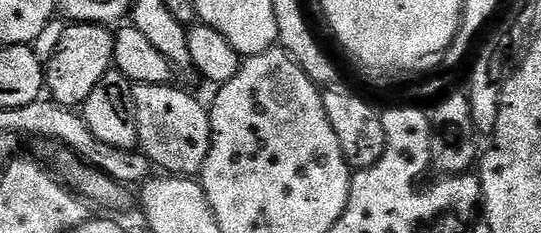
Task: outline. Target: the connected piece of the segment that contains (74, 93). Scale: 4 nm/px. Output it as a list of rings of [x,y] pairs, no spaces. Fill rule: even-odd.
[[[70,23],[44,69],[44,85],[49,96],[62,105],[81,107],[88,95],[96,91],[96,83],[111,72],[114,63],[114,33],[105,25]]]

